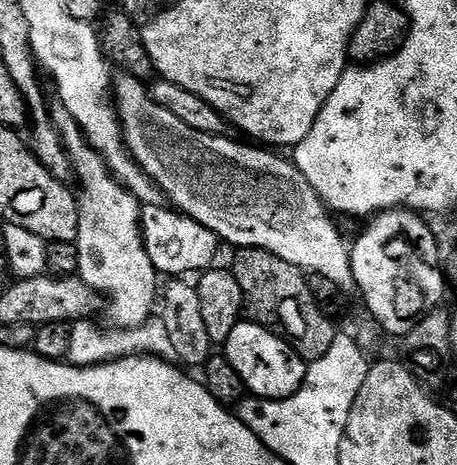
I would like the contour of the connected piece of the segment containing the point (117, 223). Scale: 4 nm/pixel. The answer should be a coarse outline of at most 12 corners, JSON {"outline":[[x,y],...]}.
{"outline":[[64,105],[49,117],[78,195],[78,276],[114,324],[153,316],[158,274],[142,203]]}

